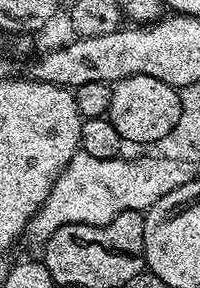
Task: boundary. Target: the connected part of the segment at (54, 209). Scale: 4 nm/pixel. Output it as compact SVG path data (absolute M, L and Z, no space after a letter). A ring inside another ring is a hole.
M78 152L66 164L66 168L56 178L52 185L52 191L40 211L28 222L26 231L27 237L32 237L37 244L47 242L58 228L69 226L70 224L86 224L87 226L101 226L114 216L118 216L127 210L147 211L149 206L153 206L162 196L158 192L148 192L144 188L146 176L128 176L130 166L116 166L110 160L98 160L89 154ZM120 172L126 176L120 176Z

